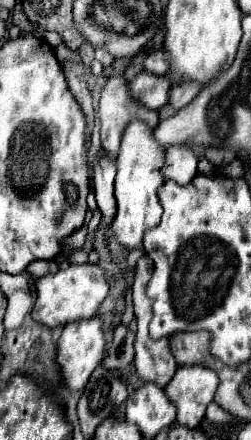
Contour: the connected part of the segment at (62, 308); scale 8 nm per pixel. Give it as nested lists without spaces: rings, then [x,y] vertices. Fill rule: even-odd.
[[[69,265],[67,269],[61,269],[55,275],[45,275],[37,279],[37,301],[31,311],[31,317],[49,329],[67,325],[77,319],[91,319],[97,315],[97,309],[105,301],[107,293],[109,285],[105,279],[105,271],[99,265]]]

